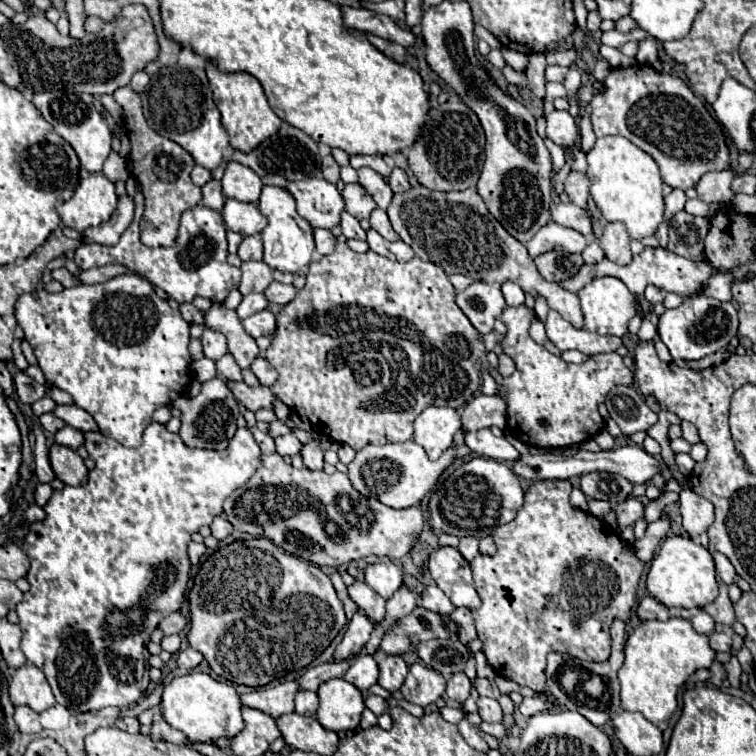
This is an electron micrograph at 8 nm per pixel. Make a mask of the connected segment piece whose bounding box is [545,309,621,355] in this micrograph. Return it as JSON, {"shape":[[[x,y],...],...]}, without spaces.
{"shape":[[[549,309],[549,315],[545,319],[545,331],[549,341],[561,351],[577,349],[587,355],[597,355],[597,353],[611,353],[617,351],[617,347],[621,347],[619,337],[601,337],[587,329],[575,329],[553,309]]]}

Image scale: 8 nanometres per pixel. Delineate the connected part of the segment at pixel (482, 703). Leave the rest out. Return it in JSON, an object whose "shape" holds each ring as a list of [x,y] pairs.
{"shape":[[[479,697],[477,699],[477,711],[479,711],[481,719],[489,721],[489,723],[499,723],[503,719],[499,703],[495,699],[489,699],[489,697]]]}

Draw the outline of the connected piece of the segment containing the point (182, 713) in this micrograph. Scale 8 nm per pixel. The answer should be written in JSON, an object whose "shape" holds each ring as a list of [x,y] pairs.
{"shape":[[[191,671],[183,677],[175,677],[163,689],[161,713],[169,723],[169,727],[181,731],[191,741],[201,741],[201,743],[209,743],[219,737],[235,737],[245,727],[241,717],[241,701],[233,685],[217,681],[207,673],[197,673],[197,671]]]}

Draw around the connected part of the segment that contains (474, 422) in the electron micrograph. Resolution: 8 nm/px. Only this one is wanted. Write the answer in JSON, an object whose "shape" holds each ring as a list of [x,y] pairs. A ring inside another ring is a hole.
{"shape":[[[477,395],[473,397],[461,415],[461,431],[471,433],[479,431],[483,427],[499,427],[505,429],[507,417],[505,417],[505,405],[499,395],[487,397],[487,395]]]}

